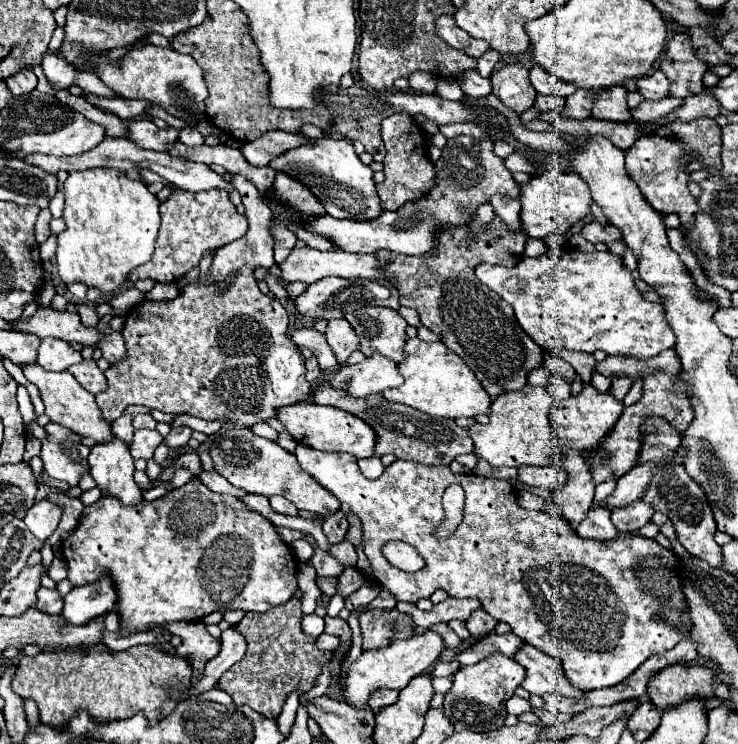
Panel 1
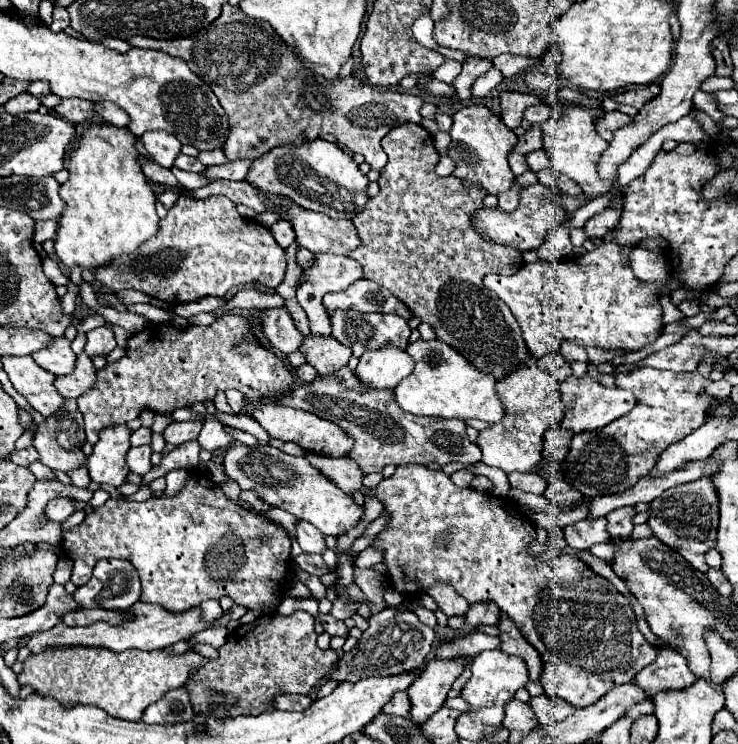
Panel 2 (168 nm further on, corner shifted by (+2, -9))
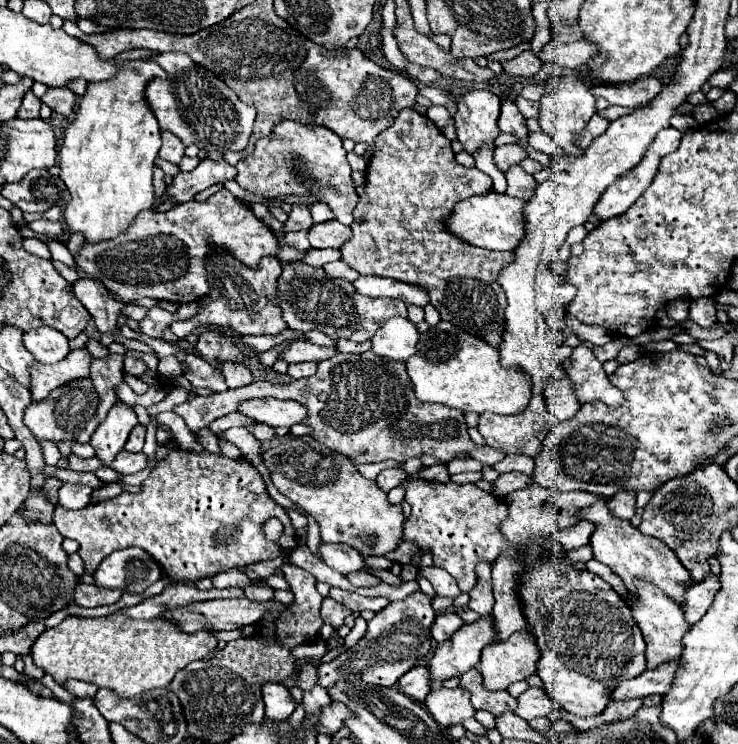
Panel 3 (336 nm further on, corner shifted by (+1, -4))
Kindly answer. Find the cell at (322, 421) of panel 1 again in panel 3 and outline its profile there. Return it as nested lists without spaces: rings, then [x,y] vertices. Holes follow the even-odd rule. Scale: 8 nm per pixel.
[[[277,398],[249,400],[239,408],[239,412],[271,428],[277,428],[277,426],[291,428],[293,424],[299,424],[301,420],[309,416],[303,404],[293,402],[293,400],[277,400]]]

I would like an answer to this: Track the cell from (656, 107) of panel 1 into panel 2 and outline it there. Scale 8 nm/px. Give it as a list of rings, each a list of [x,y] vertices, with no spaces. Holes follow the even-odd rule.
[[[612,111],[612,113],[606,113],[596,119],[596,131],[604,137],[604,141],[610,141],[614,137],[614,131],[620,125],[628,125],[630,121],[632,121],[632,117],[620,113],[620,111]]]

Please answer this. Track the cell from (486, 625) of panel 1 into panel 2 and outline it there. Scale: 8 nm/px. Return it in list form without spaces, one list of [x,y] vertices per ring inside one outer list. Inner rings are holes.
[[[492,601],[484,603],[472,603],[466,613],[466,623],[476,629],[478,625],[496,625],[500,617],[498,605],[492,605]]]

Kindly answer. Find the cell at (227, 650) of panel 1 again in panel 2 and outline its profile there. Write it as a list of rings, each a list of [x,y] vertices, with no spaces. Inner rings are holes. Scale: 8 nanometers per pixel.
[[[174,689],[144,711],[142,723],[146,723],[146,725],[152,725],[152,723],[176,725],[176,723],[190,721],[192,717],[194,717],[194,711],[190,707],[188,693],[184,689]]]

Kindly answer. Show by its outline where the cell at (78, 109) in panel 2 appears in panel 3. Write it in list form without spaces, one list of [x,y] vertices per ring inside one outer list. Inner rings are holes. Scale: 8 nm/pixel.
[[[49,88],[41,100],[61,116],[71,116],[77,104],[77,96],[69,88]]]

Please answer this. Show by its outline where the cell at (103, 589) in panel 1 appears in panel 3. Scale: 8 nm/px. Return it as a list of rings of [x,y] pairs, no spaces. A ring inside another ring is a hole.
[[[125,548],[109,554],[93,574],[95,586],[141,594],[161,578],[155,560],[141,548]]]

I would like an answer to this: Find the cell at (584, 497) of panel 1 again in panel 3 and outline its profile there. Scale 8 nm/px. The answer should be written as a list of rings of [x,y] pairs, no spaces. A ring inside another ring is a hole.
[[[569,378],[551,382],[545,394],[547,394],[547,408],[555,418],[555,422],[567,422],[577,414],[579,404],[577,404],[577,396],[573,396]]]

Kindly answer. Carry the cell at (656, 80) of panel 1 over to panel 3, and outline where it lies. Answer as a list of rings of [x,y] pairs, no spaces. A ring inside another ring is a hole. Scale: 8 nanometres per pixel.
[[[641,78],[633,84],[599,84],[593,86],[593,96],[605,98],[609,104],[625,106],[625,108],[637,108],[645,102],[649,102],[657,92],[661,90],[661,82],[657,78]]]

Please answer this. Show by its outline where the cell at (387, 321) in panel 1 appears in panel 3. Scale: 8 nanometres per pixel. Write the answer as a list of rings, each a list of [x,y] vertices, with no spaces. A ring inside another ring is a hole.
[[[305,264],[283,266],[277,280],[279,284],[279,304],[283,308],[283,318],[291,330],[321,330],[333,340],[347,338],[353,342],[367,342],[373,334],[393,316],[407,316],[407,304],[393,298],[369,298],[353,292],[347,280],[329,278],[323,268],[311,268]]]

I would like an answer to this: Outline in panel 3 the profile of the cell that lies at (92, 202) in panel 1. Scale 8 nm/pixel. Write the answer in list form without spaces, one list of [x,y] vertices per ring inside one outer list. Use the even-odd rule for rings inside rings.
[[[133,60],[123,64],[117,78],[99,84],[89,84],[85,96],[79,100],[75,120],[65,130],[63,146],[59,150],[59,178],[65,182],[71,200],[65,206],[63,218],[69,232],[81,232],[87,244],[117,238],[121,232],[127,232],[139,212],[149,210],[153,206],[153,162],[161,148],[161,136],[155,116],[145,104],[143,88],[147,80],[155,76],[165,78],[167,72],[161,70],[161,66],[157,66],[155,62]]]

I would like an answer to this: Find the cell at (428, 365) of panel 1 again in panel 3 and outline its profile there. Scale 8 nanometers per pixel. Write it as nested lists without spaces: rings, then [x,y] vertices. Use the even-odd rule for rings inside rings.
[[[443,320],[419,336],[417,354],[407,360],[407,374],[419,402],[437,402],[463,412],[517,414],[527,406],[531,392],[529,376],[501,368],[497,350]]]

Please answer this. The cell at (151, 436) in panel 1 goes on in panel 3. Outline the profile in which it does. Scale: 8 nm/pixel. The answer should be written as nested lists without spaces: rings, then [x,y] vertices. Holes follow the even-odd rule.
[[[121,450],[115,456],[111,468],[117,470],[117,472],[121,472],[121,474],[135,474],[135,472],[143,470],[145,464],[147,464],[147,456],[143,452],[127,452],[127,450]]]

